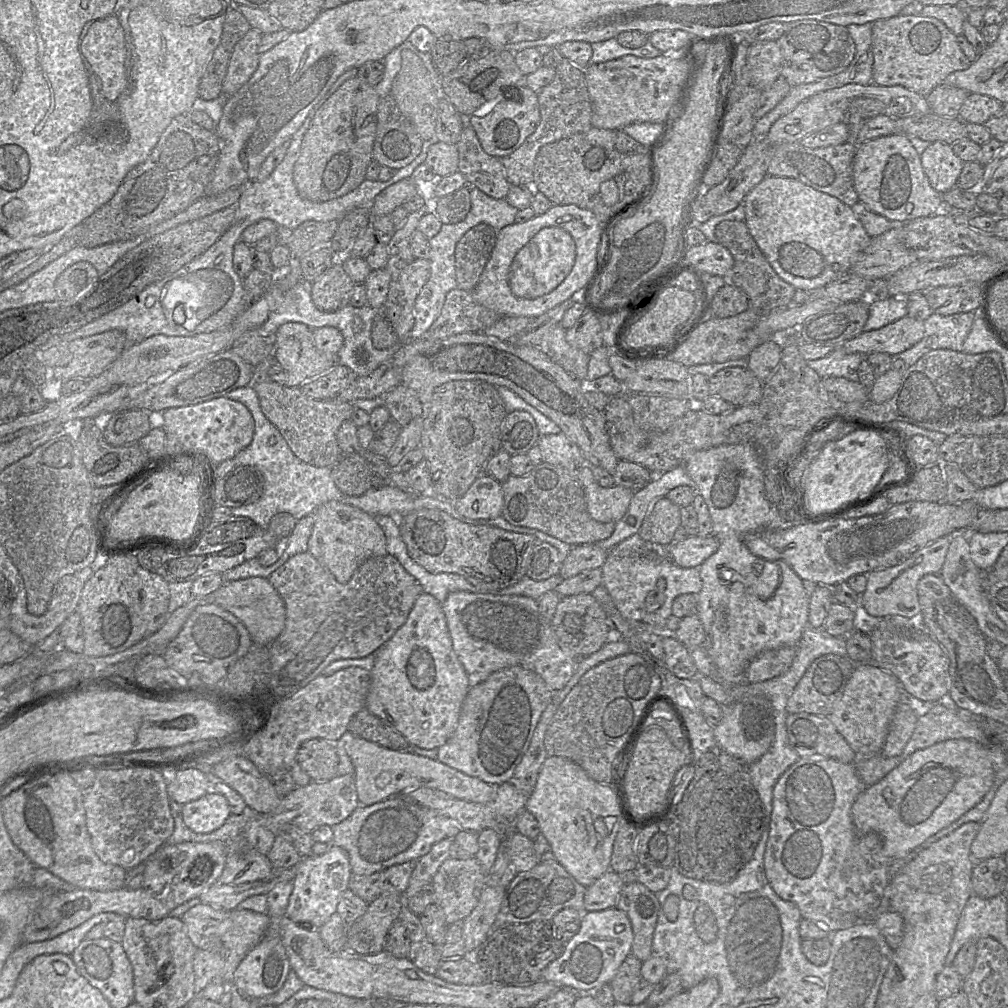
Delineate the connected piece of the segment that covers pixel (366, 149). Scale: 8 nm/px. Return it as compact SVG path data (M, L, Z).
M358 77L347 79L320 105L309 112L298 129L300 145L293 166L292 180L297 195L309 202L325 202L346 194L364 180L364 170L372 160L376 122L372 109L378 94Z

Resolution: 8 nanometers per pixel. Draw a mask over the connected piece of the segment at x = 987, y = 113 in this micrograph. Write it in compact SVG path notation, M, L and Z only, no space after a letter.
M969 93L958 118L965 123L985 124L993 116L1003 113L1004 104L993 97Z

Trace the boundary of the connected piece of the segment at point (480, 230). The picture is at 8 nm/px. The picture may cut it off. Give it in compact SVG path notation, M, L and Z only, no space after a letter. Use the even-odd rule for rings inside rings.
M486 223L470 228L456 243L454 267L456 286L472 291L494 247L497 231Z

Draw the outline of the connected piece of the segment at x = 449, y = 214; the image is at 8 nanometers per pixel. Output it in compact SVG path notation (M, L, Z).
M465 185L429 203L427 211L435 213L441 224L455 224L465 219L470 207L470 186Z

